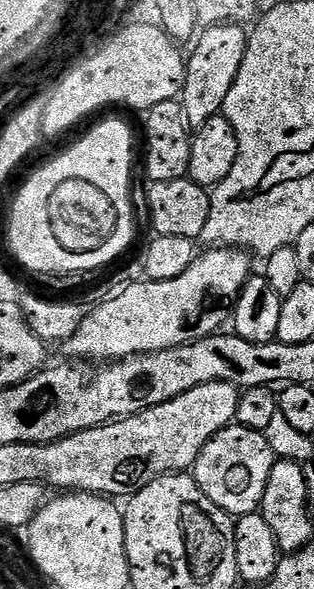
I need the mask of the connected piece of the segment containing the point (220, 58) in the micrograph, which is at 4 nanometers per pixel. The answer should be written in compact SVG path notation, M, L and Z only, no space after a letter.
M227 22L223 25L208 26L198 35L199 47L195 50L195 55L190 55L187 67L187 83L183 86L181 101L187 112L187 119L193 128L204 126L210 118L220 117L223 105L225 104L225 96L229 96L229 88L233 88L233 84L237 80L237 76L243 67L243 61L247 55L247 44L249 34L247 34L242 25Z

